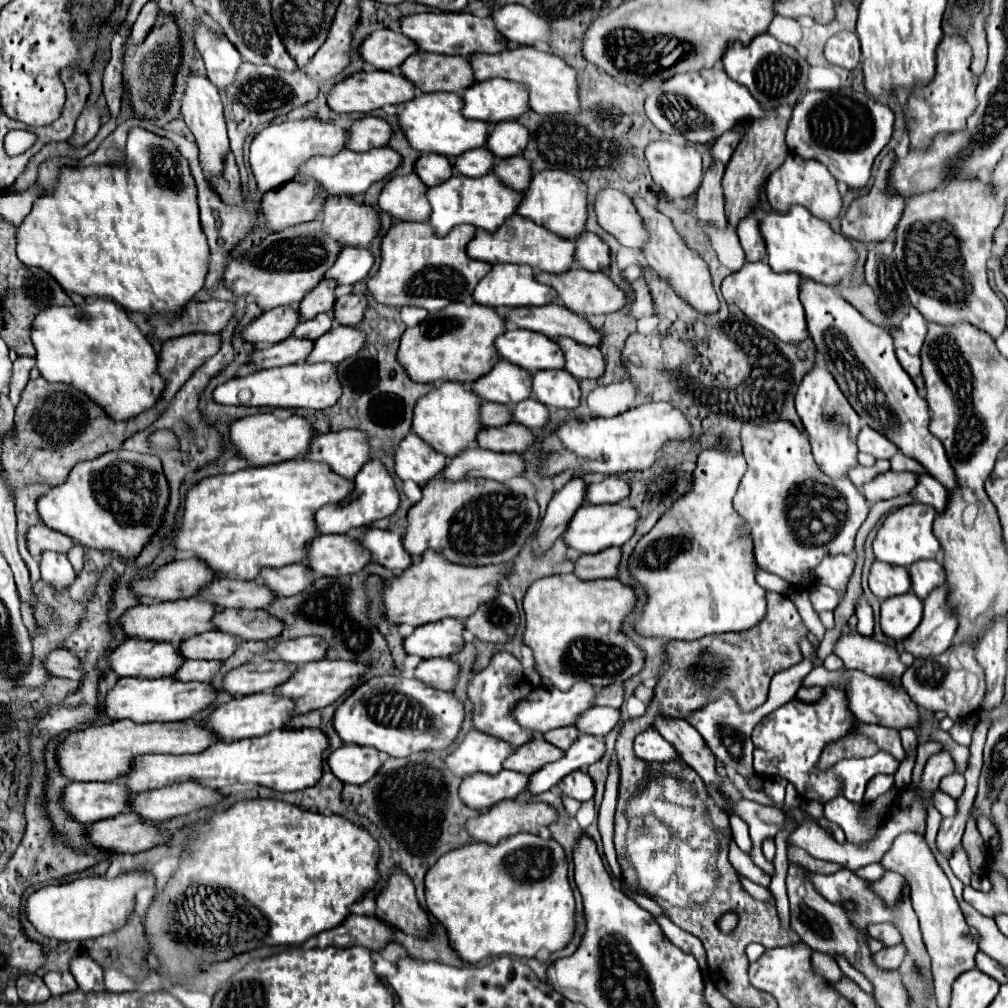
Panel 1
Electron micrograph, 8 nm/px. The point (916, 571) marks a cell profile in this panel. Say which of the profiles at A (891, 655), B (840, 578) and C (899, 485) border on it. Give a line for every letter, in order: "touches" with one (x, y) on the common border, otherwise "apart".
A: apart
B: apart
C: apart

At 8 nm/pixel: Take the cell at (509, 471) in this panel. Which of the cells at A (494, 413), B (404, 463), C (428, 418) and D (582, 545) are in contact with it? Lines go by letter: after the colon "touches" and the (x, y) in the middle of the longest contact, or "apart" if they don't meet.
A: apart
B: touches (444, 467)
C: touches (462, 451)
D: apart

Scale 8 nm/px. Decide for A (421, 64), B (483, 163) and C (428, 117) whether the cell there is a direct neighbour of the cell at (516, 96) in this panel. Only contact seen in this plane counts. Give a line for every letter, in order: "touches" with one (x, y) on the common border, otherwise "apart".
A: touches (468, 87)
B: apart
C: touches (469, 117)

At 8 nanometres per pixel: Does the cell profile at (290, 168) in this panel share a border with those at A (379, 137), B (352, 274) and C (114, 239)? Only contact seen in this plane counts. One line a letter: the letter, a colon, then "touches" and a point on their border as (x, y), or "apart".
A: touches (347, 138)
B: apart
C: apart

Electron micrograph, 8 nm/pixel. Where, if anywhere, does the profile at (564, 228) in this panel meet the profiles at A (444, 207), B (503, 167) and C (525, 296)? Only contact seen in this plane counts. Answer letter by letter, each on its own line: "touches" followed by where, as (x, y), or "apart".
A: touches (519, 203)
B: touches (529, 182)
C: apart

